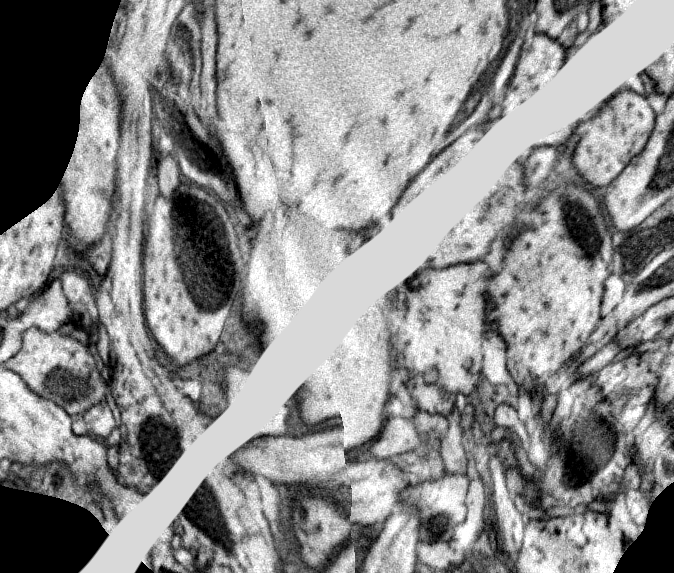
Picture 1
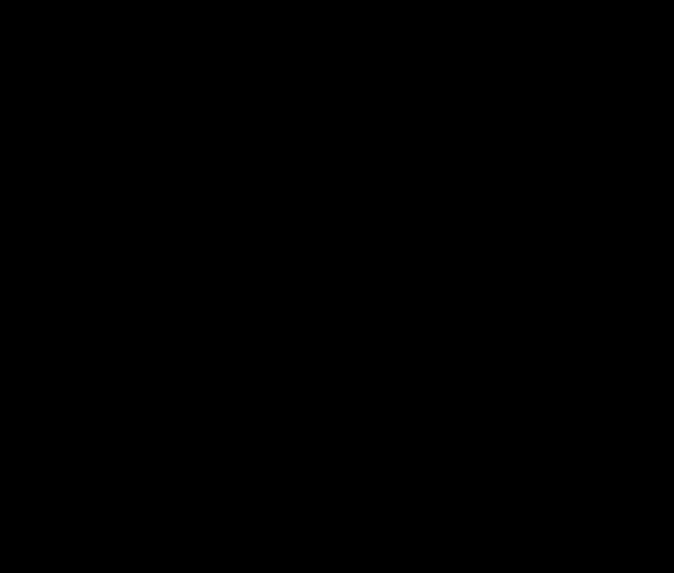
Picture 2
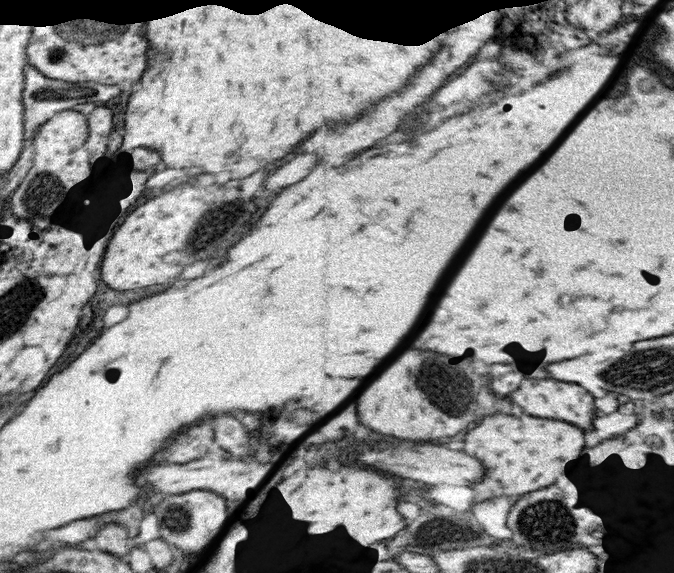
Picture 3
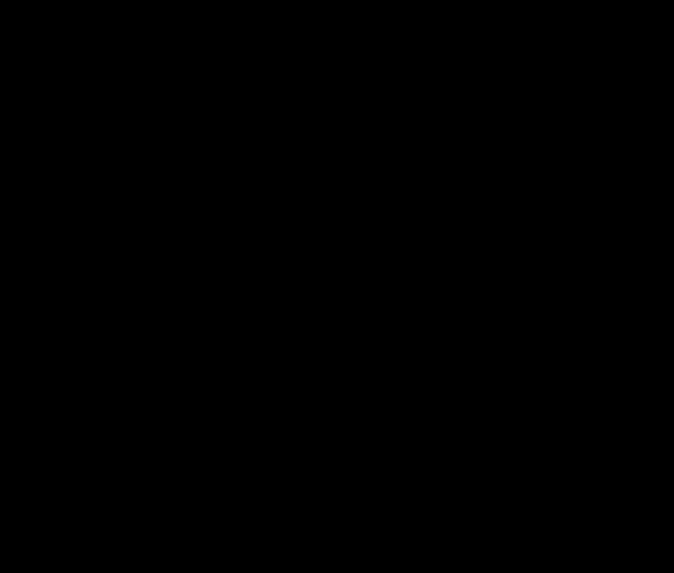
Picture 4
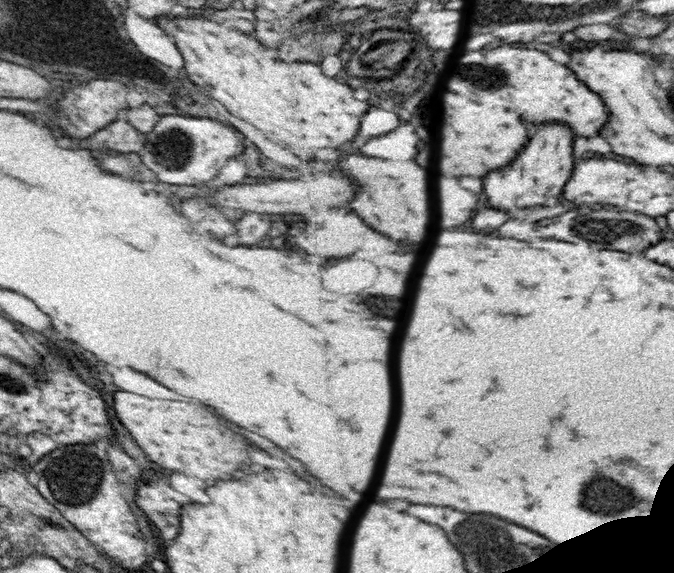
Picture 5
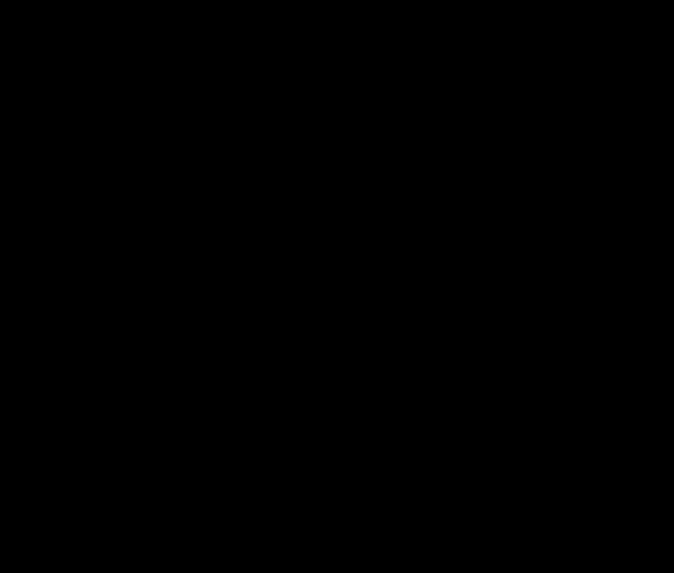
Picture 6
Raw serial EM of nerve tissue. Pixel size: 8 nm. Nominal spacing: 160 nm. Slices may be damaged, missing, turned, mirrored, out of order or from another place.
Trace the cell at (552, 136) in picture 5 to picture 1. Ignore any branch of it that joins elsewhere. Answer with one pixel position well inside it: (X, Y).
(537, 68)

